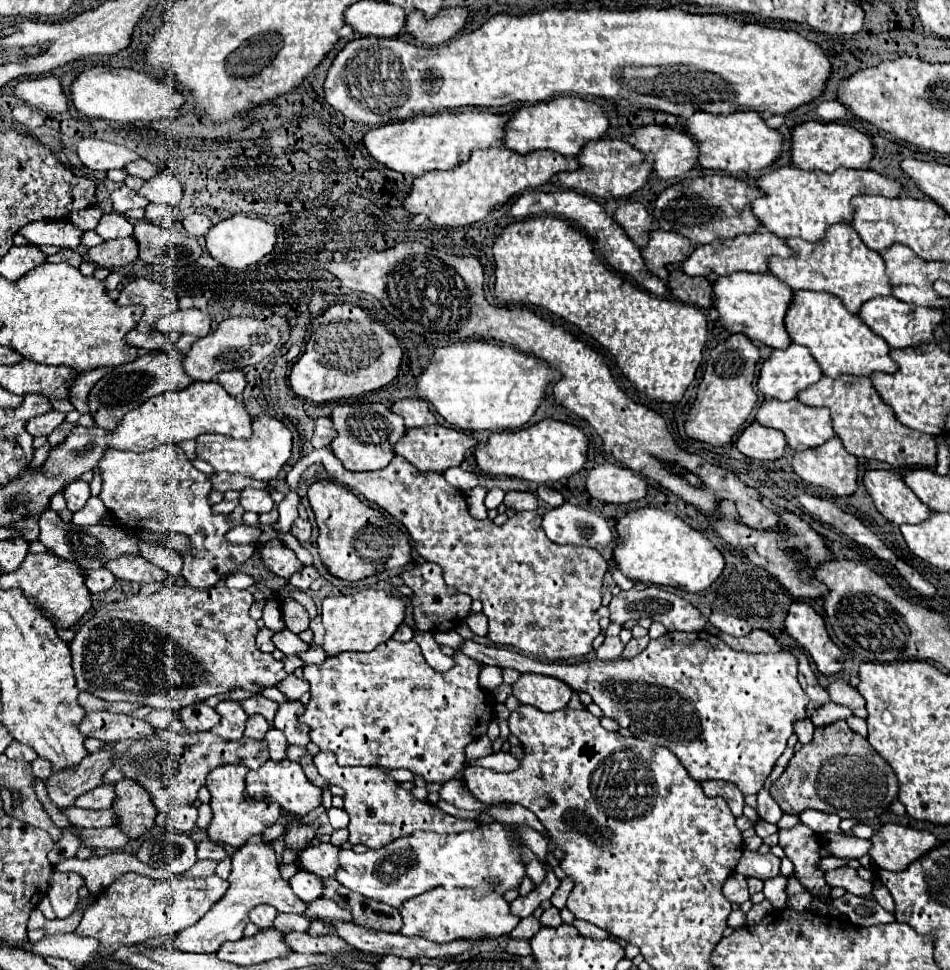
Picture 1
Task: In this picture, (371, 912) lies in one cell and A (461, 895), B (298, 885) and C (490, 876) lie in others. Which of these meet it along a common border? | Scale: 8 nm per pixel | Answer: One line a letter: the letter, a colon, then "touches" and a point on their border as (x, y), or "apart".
A: touches (401, 919)
B: touches (323, 885)
C: touches (364, 896)

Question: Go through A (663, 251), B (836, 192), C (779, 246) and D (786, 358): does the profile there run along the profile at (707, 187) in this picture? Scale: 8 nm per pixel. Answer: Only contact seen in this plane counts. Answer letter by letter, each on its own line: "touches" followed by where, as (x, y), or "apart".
A: touches (676, 232)
B: touches (752, 201)
C: touches (728, 237)
D: apart

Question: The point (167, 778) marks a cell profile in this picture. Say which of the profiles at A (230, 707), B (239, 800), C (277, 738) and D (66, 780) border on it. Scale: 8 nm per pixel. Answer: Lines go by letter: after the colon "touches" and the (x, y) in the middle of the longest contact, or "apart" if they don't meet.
A: touches (223, 738)
B: touches (225, 764)
C: touches (267, 748)
D: touches (110, 762)

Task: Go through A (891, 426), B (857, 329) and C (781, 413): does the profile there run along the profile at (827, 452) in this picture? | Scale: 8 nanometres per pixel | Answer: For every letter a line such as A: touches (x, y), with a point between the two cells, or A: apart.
A: touches (846, 449)
B: apart
C: touches (815, 446)

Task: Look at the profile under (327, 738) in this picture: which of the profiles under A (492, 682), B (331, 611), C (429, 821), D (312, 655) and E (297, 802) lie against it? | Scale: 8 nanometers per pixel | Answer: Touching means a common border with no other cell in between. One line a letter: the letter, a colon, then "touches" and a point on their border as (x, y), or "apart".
A: touches (480, 683)
B: touches (359, 651)
C: touches (348, 765)
D: touches (317, 663)
E: apart

